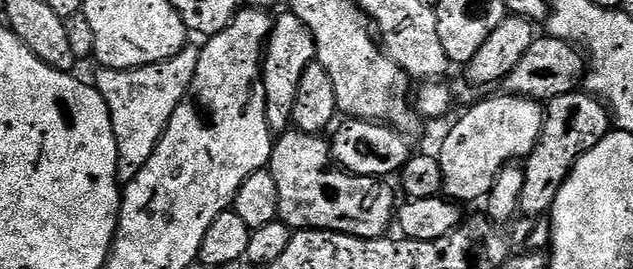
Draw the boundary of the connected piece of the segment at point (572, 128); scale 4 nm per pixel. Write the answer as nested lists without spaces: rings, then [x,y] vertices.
[[[578,89],[563,97],[548,100],[545,107],[543,133],[529,158],[524,160],[525,184],[521,194],[520,214],[548,216],[553,210],[555,197],[563,189],[573,167],[585,154],[611,130],[611,116],[608,107],[595,95]]]

